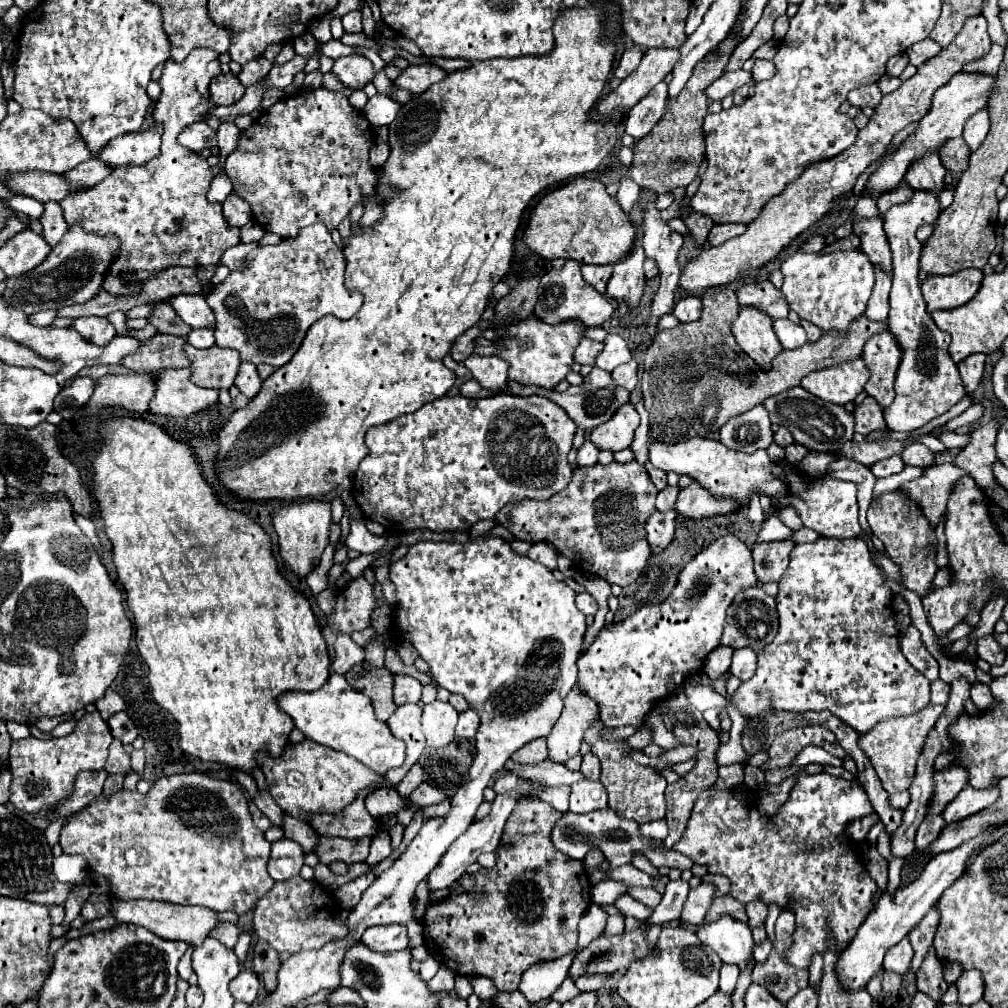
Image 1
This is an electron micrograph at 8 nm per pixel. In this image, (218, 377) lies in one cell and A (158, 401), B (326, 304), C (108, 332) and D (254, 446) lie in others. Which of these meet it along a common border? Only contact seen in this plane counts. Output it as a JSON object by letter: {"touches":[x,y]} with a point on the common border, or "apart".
{"A":{"touches":[198,384]},"B":{"touches":[231,348]},"C":"apart","D":"apart"}

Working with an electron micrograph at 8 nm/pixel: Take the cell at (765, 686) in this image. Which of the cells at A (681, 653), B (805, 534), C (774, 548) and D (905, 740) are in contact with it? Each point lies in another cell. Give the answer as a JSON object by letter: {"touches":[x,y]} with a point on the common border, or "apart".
{"A":"apart","B":{"touches":[808,542]},"C":{"touches":[787,565]},"D":{"touches":[893,717]}}

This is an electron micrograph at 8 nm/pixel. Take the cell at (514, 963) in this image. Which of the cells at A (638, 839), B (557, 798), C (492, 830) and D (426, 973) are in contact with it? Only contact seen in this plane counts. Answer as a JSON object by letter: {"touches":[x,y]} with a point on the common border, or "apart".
{"A":{"touches":[556,848]},"B":{"touches":[545,802]},"C":{"touches":[508,818]},"D":{"touches":[435,959]}}

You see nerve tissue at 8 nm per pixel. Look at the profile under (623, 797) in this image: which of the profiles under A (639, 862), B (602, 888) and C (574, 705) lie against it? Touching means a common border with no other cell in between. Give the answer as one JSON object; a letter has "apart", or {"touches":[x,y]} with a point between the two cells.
{"A":"apart","B":"apart","C":{"touches":[589,727]}}

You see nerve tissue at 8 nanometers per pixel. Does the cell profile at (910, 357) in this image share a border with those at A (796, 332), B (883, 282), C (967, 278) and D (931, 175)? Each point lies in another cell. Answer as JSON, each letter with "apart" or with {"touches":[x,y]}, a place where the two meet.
{"A":"apart","B":{"touches":[888,298]},"C":{"touches":[924,299]},"D":{"touches":[926,191]}}

